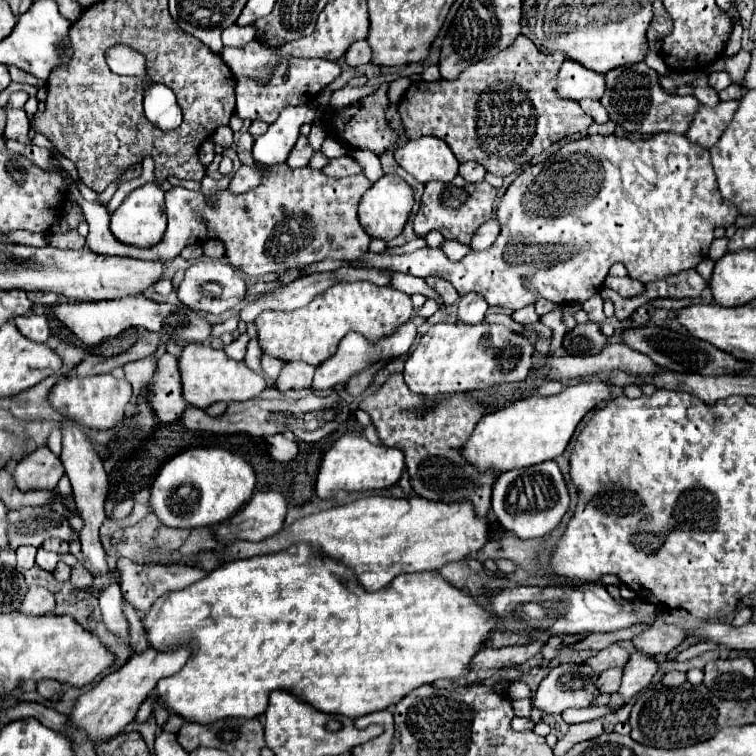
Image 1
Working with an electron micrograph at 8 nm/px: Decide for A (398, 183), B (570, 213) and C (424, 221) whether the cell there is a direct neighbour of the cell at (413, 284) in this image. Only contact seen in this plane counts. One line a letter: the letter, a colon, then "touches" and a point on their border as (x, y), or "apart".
A: apart
B: touches (410, 274)
C: apart

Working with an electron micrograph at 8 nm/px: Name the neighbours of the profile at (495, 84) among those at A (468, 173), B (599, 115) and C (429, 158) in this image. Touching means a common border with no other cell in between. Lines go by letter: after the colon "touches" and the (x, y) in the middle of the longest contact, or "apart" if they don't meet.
A: touches (475, 161)
B: touches (585, 112)
C: touches (441, 140)

